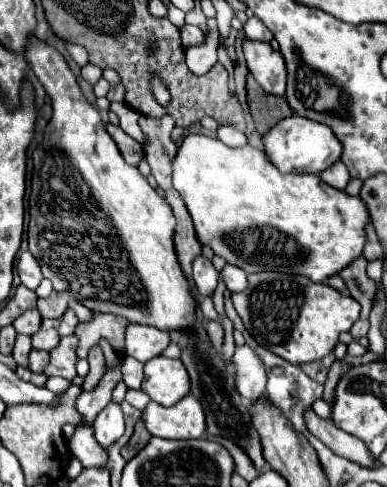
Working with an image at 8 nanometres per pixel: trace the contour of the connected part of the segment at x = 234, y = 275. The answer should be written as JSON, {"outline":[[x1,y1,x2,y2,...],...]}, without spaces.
{"outline":[[225,265,223,279,225,279,225,285,229,291,243,291,247,287,247,273,233,265]]}

